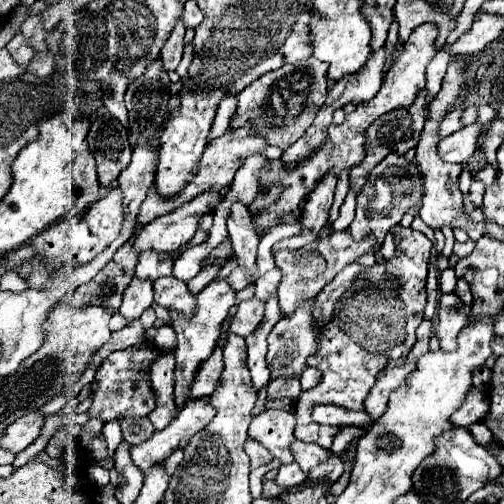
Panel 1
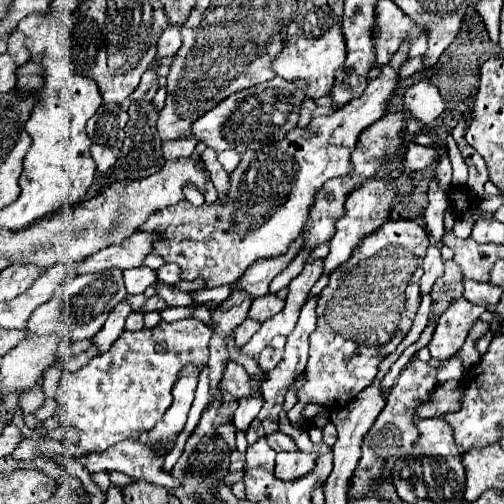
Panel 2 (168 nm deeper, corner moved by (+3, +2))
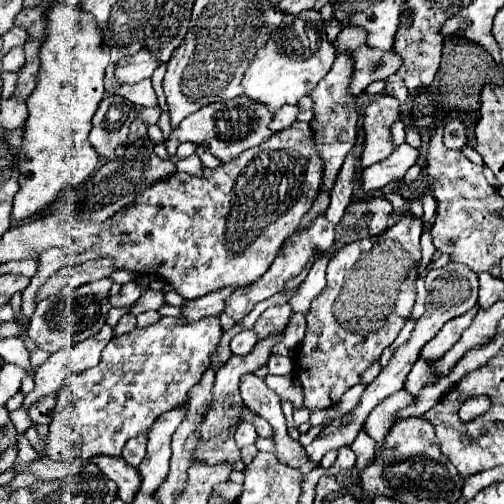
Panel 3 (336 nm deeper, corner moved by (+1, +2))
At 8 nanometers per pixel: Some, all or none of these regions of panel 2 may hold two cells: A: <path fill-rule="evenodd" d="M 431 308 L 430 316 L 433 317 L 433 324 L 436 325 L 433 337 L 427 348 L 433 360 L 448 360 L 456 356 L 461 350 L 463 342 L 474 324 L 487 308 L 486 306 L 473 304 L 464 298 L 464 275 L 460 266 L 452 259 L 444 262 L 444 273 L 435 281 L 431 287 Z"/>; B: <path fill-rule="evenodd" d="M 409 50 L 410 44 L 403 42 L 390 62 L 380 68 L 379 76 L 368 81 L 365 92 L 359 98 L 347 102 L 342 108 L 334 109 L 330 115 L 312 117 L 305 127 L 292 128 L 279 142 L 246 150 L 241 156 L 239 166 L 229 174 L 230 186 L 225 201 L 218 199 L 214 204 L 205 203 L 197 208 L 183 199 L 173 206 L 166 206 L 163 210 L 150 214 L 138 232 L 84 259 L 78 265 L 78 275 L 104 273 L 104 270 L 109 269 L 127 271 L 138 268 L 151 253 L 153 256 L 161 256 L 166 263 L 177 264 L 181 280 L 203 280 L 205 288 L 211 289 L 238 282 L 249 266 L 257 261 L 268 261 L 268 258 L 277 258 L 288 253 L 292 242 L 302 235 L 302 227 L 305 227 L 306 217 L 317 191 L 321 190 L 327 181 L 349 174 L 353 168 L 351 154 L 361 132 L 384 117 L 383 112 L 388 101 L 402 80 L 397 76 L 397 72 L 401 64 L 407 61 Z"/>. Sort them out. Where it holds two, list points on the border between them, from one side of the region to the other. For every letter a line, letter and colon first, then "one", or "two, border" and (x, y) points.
A: two, border (463, 297), (458, 297), (453, 301), (438, 318), (436, 324)
B: two, border (139, 231), (154, 232), (157, 235), (152, 241), (150, 252)

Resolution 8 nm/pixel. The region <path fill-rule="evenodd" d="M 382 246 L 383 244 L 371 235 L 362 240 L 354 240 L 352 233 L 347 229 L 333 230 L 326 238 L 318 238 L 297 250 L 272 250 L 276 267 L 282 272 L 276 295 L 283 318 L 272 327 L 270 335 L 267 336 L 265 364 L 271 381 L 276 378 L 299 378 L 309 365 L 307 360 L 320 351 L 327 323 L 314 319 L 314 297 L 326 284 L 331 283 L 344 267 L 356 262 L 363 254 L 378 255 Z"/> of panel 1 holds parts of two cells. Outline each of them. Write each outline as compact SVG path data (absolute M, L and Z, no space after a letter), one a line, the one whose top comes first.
M333 230L326 238L318 238L297 250L280 249L273 251L272 256L276 267L282 272L282 278L278 285L278 301L281 315L288 315L297 308L301 301L314 298L324 289L326 284L331 283L335 276L343 271L344 267L356 262L363 254L378 255L383 244L375 240L375 237L367 235L362 240L354 240L352 233L347 230Z
M314 298L301 301L293 312L283 315L283 318L272 327L270 335L267 336L267 353L265 353L265 364L271 381L276 378L299 378L309 365L307 360L320 351L327 323L314 319L314 307Z

